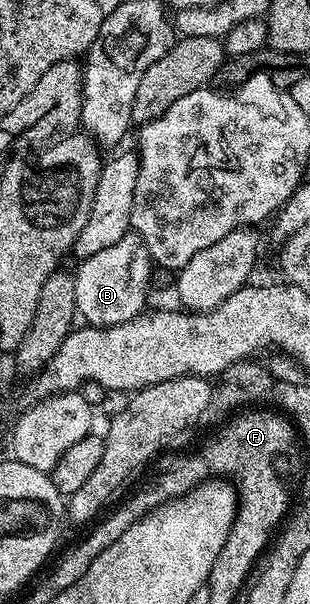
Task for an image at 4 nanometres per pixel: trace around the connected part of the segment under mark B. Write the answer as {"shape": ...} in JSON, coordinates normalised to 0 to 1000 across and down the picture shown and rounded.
{"shape":[[[416,387],[403,394],[390,394],[390,401],[365,401],[365,407],[352,407],[339,414],[313,414],[313,421],[300,421],[281,432],[258,435],[252,440],[258,444],[239,445],[235,450],[242,485],[248,487],[242,513],[265,528],[268,523],[281,528],[271,531],[284,538],[313,543],[377,540],[390,533],[416,533],[432,523],[448,522],[477,508],[474,469],[487,464],[494,432],[455,392]]]}

